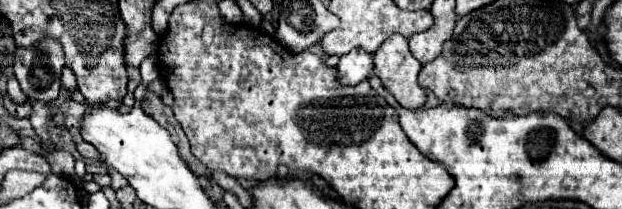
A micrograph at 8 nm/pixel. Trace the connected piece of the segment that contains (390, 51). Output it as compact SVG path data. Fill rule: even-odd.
M391 35L377 51L375 51L375 73L379 79L383 79L385 89L399 101L399 105L407 107L407 109L419 109L425 105L427 101L427 91L419 85L419 71L421 71L421 63L411 55L409 51L409 43L407 37L403 35Z

